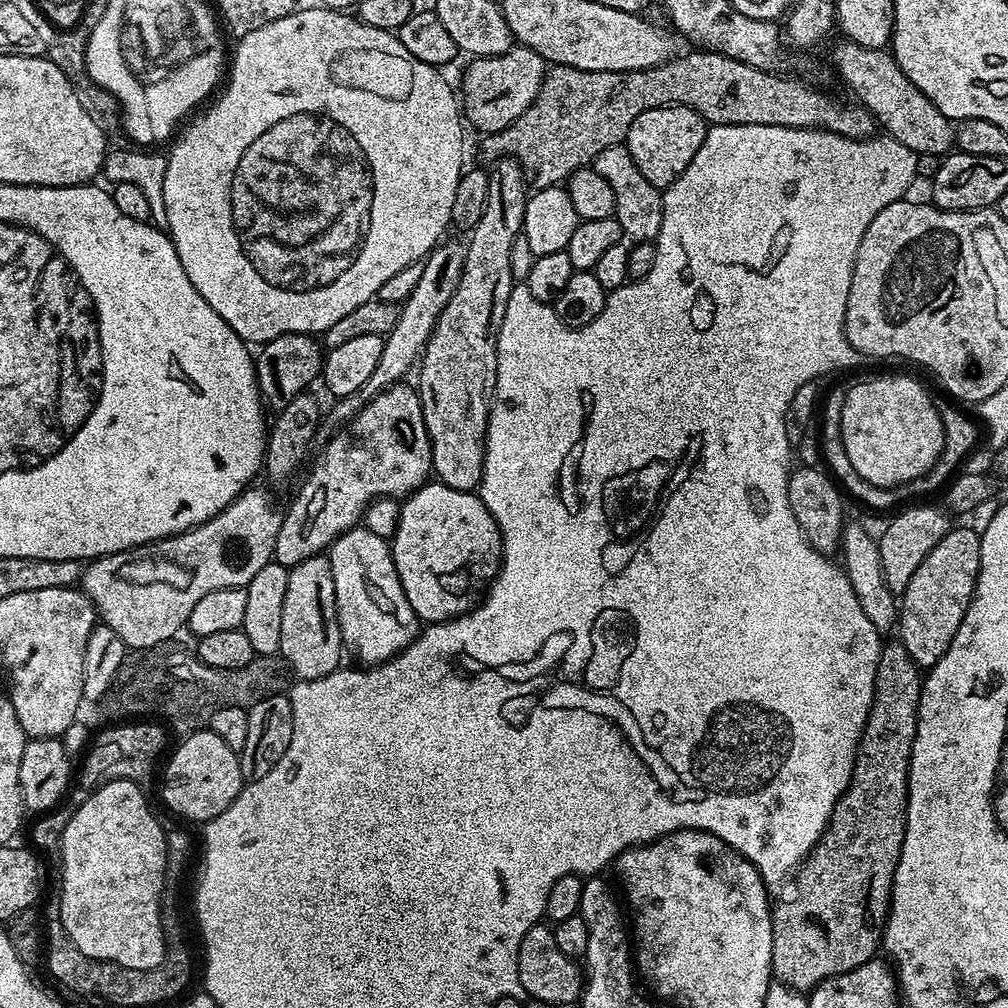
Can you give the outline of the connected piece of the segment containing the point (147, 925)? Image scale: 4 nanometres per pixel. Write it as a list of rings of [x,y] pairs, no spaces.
[[[111,780],[109,784],[102,784],[95,792],[85,795],[80,805],[75,805],[70,822],[66,822],[66,830],[58,842],[58,853],[64,859],[64,881],[60,884],[60,909],[58,915],[66,934],[86,954],[95,960],[109,960],[123,968],[130,970],[150,970],[163,963],[166,953],[166,941],[163,928],[159,922],[160,895],[163,888],[163,872],[167,864],[167,835],[166,828],[156,821],[148,800],[139,783],[135,780]]]

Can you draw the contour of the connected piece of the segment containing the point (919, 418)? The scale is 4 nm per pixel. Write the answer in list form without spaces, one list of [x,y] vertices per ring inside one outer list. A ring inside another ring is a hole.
[[[876,376],[873,380],[860,380],[851,389],[850,387],[844,393],[844,405],[842,406],[842,414],[840,415],[840,437],[842,438],[842,446],[846,450],[846,458],[850,458],[850,466],[854,466],[854,470],[866,482],[870,482],[876,488],[887,488],[896,490],[896,487],[907,486],[911,480],[916,480],[920,476],[924,476],[936,464],[936,459],[940,456],[941,450],[944,449],[944,431],[942,430],[942,422],[940,421],[940,409],[937,401],[932,401],[928,397],[928,392],[916,380],[911,380],[908,376]]]

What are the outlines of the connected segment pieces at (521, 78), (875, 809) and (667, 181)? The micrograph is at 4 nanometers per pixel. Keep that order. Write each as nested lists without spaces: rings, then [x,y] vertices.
[[[514,46],[506,54],[497,56],[482,56],[471,61],[472,65],[464,72],[464,96],[462,92],[462,116],[468,119],[480,134],[501,132],[506,126],[510,126],[519,116],[534,102],[536,95],[540,93],[540,87],[544,81],[546,61],[534,50],[523,46]]]
[[[899,638],[880,649],[874,698],[868,721],[856,748],[856,761],[848,788],[838,798],[812,855],[804,859],[794,879],[789,900],[775,901],[772,908],[772,974],[779,983],[801,994],[811,993],[823,980],[846,974],[877,955],[884,922],[892,898],[892,879],[904,845],[908,805],[908,763],[916,733],[922,672]]]
[[[668,104],[664,108],[648,108],[630,126],[626,137],[626,147],[634,166],[642,170],[642,178],[661,190],[669,188],[680,176],[690,158],[698,154],[698,146],[706,138],[709,125],[694,110],[681,104]]]

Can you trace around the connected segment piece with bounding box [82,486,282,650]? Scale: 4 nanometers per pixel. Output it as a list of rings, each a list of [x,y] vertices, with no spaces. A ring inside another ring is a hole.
[[[257,486],[245,487],[240,497],[226,506],[214,518],[202,522],[189,532],[179,532],[154,544],[140,544],[124,552],[112,552],[91,561],[82,572],[82,591],[90,598],[99,619],[122,638],[132,650],[152,648],[155,644],[168,644],[176,631],[188,623],[191,610],[206,594],[223,588],[243,588],[262,570],[273,563],[274,546],[278,542],[278,530],[282,519],[281,509],[272,505],[272,496]]]

